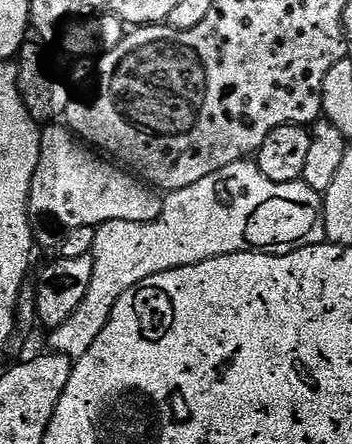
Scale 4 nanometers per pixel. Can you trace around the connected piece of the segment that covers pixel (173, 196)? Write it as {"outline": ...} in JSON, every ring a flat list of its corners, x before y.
{"outline":[[255,161,235,162,202,180,181,190,171,191,163,199,161,215,150,223,128,223,126,220,110,220,96,227,94,247,94,276,90,280,90,292,86,300,78,304,74,316,51,331,51,349,58,354,67,354,75,360,90,349,90,344,98,340,98,332,106,328,114,304,130,288,158,272,182,268,190,264,205,262,227,254,247,254,249,252,279,252,289,254,307,246,319,246,326,239,324,227,324,204,321,195,314,193,303,180,298,182,275,182,262,176]]}

